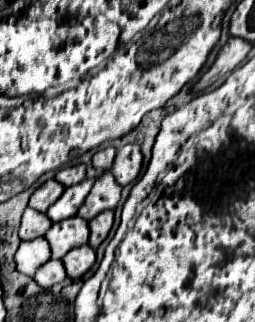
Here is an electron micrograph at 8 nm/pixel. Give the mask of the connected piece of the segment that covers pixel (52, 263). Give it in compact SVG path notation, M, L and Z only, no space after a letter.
M50 259L48 263L44 263L34 275L34 281L40 287L52 287L52 285L60 283L62 279L66 279L66 271L64 271L62 261L56 261L56 259Z

